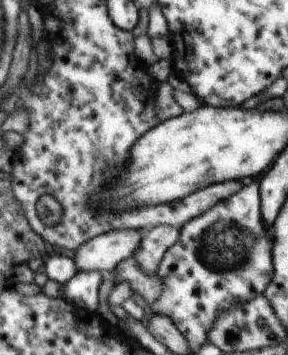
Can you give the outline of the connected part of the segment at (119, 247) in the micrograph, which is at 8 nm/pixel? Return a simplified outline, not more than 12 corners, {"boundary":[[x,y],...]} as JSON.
{"boundary":[[114,229],[76,250],[80,271],[114,271],[140,246],[136,229]]}

